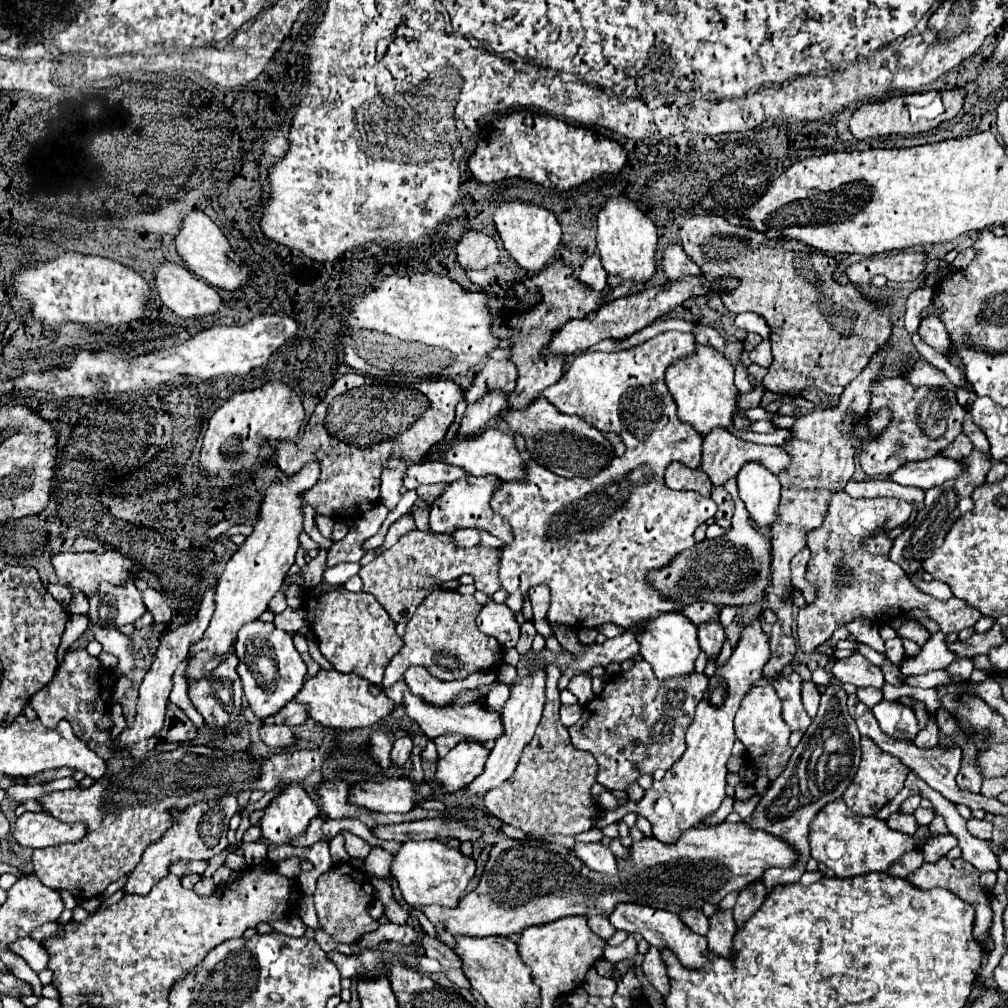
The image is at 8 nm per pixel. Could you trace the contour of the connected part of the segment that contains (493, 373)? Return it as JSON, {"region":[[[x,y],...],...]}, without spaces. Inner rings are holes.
{"region":[[[488,360],[484,368],[476,374],[472,386],[466,390],[464,400],[472,404],[492,388],[502,388],[506,394],[510,394],[516,388],[516,378],[518,378],[518,372],[512,362]]]}

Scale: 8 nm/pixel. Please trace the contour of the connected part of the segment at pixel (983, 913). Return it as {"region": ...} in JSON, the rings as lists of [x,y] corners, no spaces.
{"region":[[[958,858],[958,860],[938,860],[936,864],[924,862],[914,874],[908,876],[908,882],[912,886],[920,888],[920,890],[928,890],[928,888],[944,888],[944,890],[950,890],[958,898],[962,898],[964,902],[968,902],[970,906],[974,906],[974,910],[976,910],[976,916],[974,916],[974,938],[976,938],[976,942],[980,942],[986,948],[988,942],[990,942],[988,932],[990,932],[990,926],[992,926],[992,906],[990,906],[990,896],[984,894],[978,878],[980,878],[980,872],[972,864],[968,864],[962,858]]]}

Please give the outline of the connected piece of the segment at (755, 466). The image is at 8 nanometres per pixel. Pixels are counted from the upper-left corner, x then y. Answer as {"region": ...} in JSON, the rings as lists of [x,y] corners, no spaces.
{"region":[[[748,462],[736,476],[738,496],[744,502],[750,518],[760,526],[772,526],[778,516],[780,480],[760,466],[760,462]]]}

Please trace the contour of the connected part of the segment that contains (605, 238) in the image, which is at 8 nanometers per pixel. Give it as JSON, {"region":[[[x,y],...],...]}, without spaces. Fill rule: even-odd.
{"region":[[[610,196],[608,202],[598,210],[598,252],[602,266],[608,274],[620,274],[622,278],[632,278],[636,284],[646,284],[656,272],[656,226],[654,222],[638,210],[638,206],[628,196]]]}

